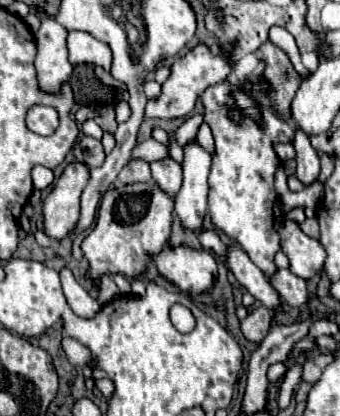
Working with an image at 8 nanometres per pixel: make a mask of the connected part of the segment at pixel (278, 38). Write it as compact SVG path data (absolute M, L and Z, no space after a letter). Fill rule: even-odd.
M273 27L273 29L269 31L269 41L271 41L275 47L279 47L279 49L291 59L291 63L293 63L295 71L301 75L301 79L307 79L307 77L311 75L311 71L309 71L309 69L303 65L303 61L301 61L299 49L291 33L287 33L283 27Z

